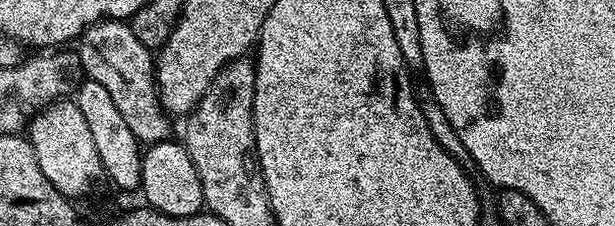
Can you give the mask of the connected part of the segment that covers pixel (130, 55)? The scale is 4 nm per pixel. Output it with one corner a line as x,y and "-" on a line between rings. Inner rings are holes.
102,19
85,29
78,46
78,63
83,74
98,81
98,85
106,85
106,93
110,93
118,113
122,113
126,125
130,125
130,133
144,145
165,142
171,136
168,134
173,120
160,104
154,55
134,37
131,26
119,19

